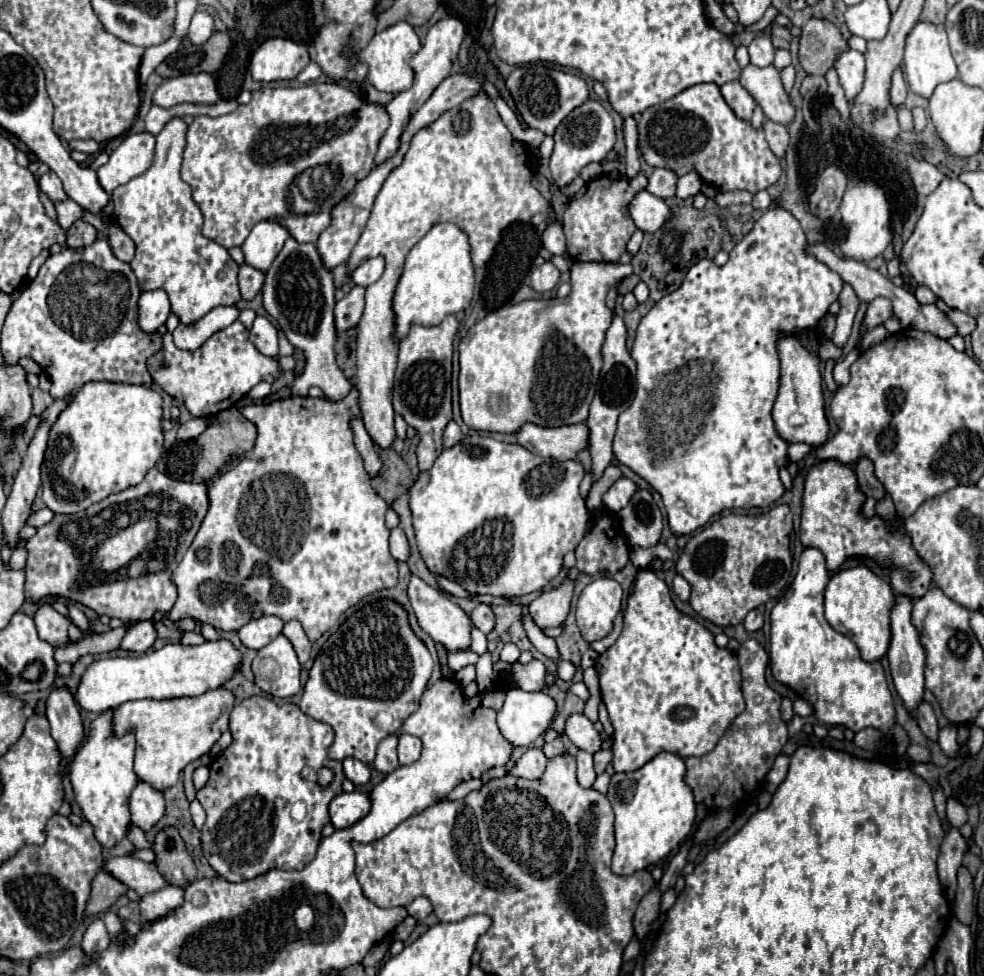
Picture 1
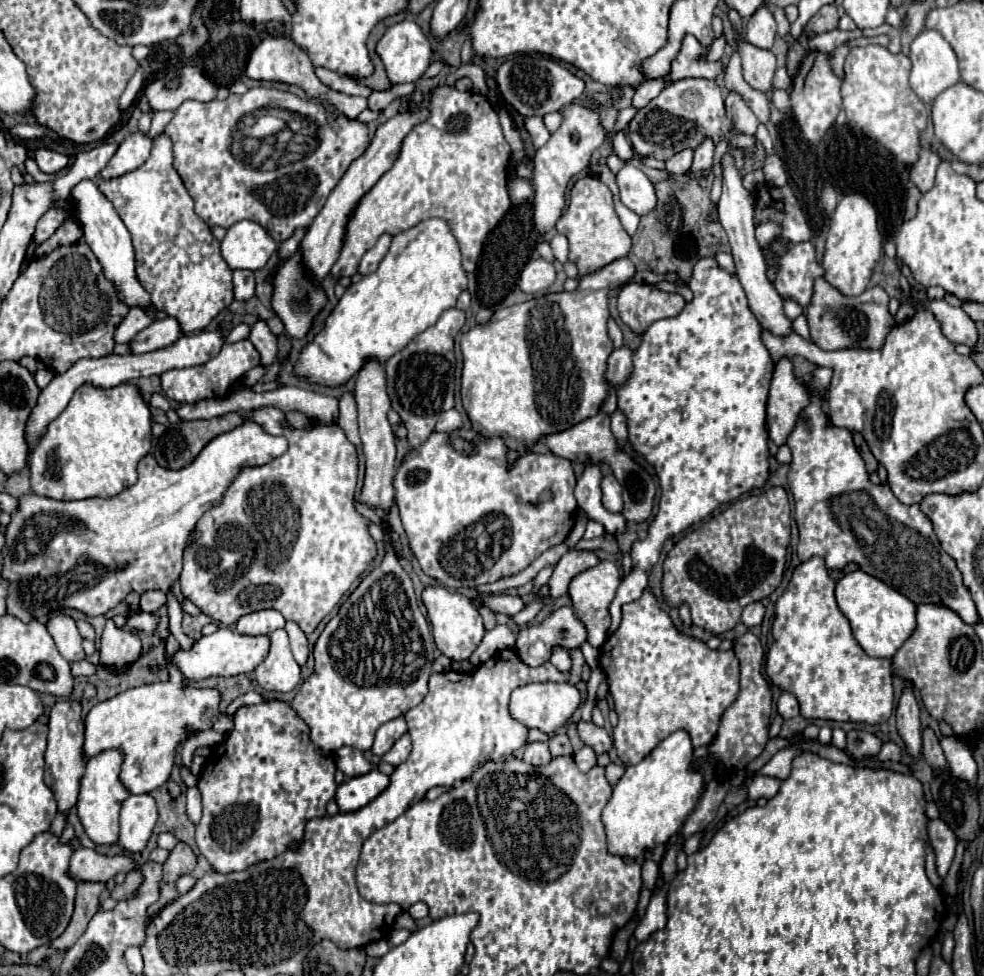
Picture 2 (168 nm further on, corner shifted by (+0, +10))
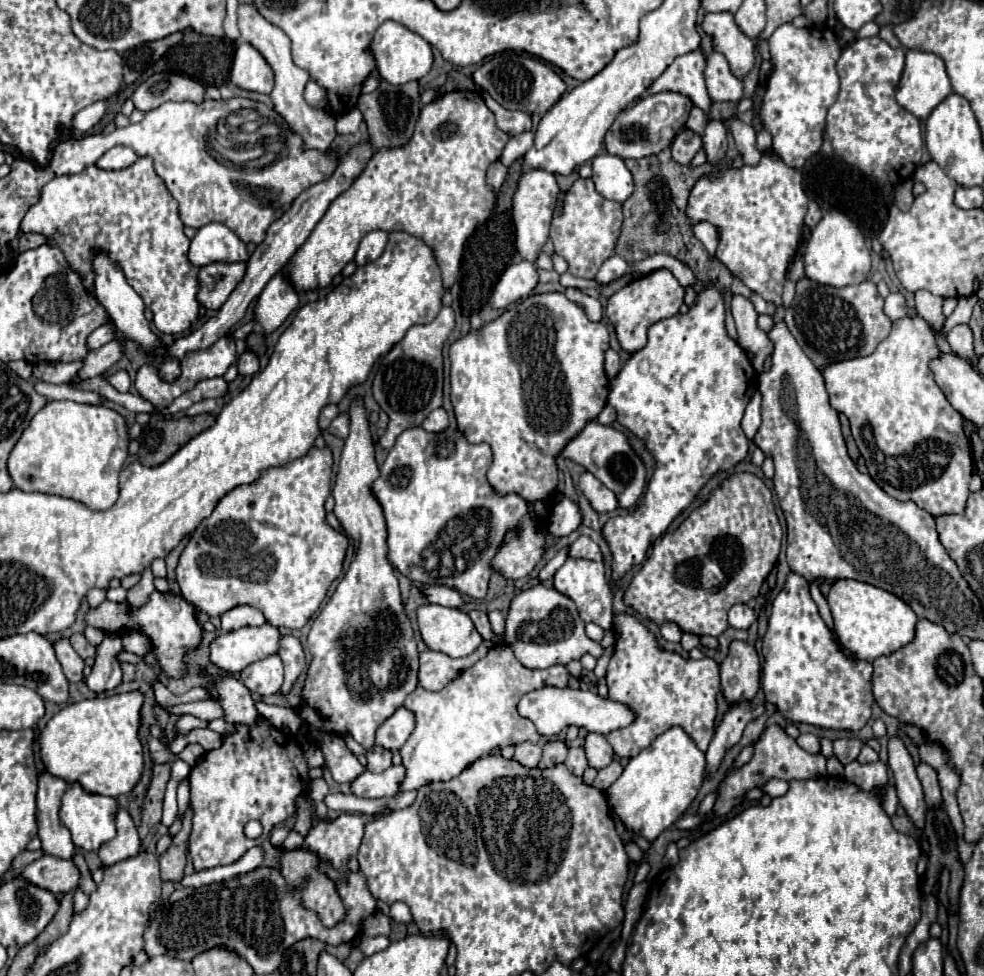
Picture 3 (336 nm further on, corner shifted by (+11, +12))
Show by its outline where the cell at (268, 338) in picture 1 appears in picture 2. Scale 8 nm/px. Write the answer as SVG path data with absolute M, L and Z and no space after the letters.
M257 321L253 327L251 327L251 337L249 341L255 345L255 349L259 351L261 355L261 365L263 367L269 367L273 361L275 361L275 355L277 355L277 339L275 335L269 331L267 323L265 321Z

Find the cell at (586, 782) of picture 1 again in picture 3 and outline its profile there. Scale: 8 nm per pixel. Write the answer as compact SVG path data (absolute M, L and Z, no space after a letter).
M570 747L564 765L566 765L574 775L582 775L584 769L588 767L588 763L586 763L586 755L584 755L584 749L582 749L582 747Z

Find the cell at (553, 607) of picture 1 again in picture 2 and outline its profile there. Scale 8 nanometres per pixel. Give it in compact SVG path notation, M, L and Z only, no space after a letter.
M571 549L567 551L561 561L557 563L551 579L549 579L549 587L551 587L551 597L557 599L557 597L563 597L567 593L567 587L571 583L571 579L589 569L589 567L595 567L599 563L599 557L595 555L595 551L585 551L585 549Z

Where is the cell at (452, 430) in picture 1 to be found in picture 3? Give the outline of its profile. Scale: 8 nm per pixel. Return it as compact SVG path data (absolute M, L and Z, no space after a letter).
M440 407L440 409L434 409L434 411L426 417L426 421L422 423L422 427L424 427L426 431L434 431L434 433L446 429L446 427L448 427L448 415L446 415L446 411L444 411L442 407Z

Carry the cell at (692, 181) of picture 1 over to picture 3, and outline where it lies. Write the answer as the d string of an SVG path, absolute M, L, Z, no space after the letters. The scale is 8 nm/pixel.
M694 107L692 113L690 113L690 119L686 123L686 129L702 135L704 133L704 127L706 127L706 117L704 117L704 113L698 107Z

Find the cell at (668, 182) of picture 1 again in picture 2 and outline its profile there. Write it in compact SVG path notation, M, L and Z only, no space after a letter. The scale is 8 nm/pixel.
M685 149L685 151L673 155L673 157L667 161L667 171L679 177L679 175L683 175L685 171L689 171L691 163L693 163L693 149Z

